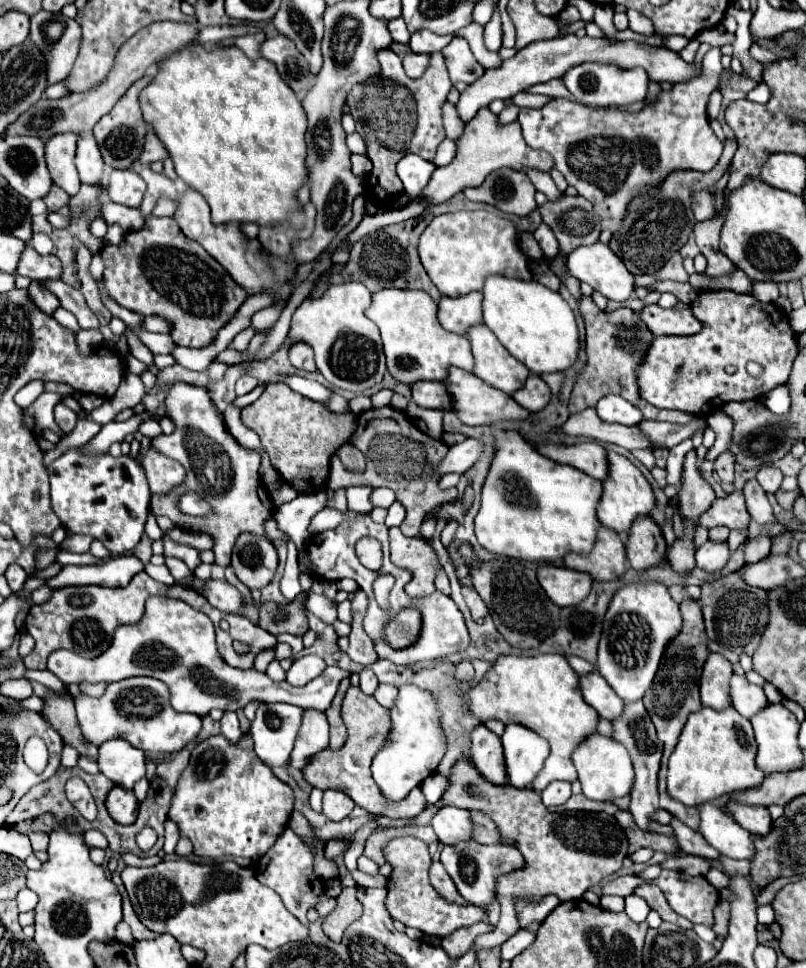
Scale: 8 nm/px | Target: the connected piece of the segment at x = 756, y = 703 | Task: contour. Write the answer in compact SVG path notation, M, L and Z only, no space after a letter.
M733 675L731 679L731 703L747 719L751 719L753 713L761 711L765 705L769 705L763 687L751 685L745 677L739 675Z

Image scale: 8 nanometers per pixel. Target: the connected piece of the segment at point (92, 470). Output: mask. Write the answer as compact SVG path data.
M69 449L49 465L49 479L51 505L63 527L99 539L111 555L121 555L139 543L147 521L151 491L145 471L135 459L127 455L115 459L109 453L85 457L77 449Z

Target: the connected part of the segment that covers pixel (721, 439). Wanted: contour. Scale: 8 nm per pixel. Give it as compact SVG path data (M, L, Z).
M713 411L707 415L707 423L709 427L715 431L717 439L715 439L715 445L711 449L707 449L707 455L705 459L707 461L715 461L721 453L729 451L731 443L733 443L733 419L729 415L725 415L723 411Z

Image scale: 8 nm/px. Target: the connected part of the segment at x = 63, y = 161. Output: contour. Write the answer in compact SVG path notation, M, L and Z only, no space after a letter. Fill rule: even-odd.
M75 133L49 137L45 143L45 159L47 159L51 179L69 195L77 195L81 189L81 181L75 169L75 153L77 153Z

